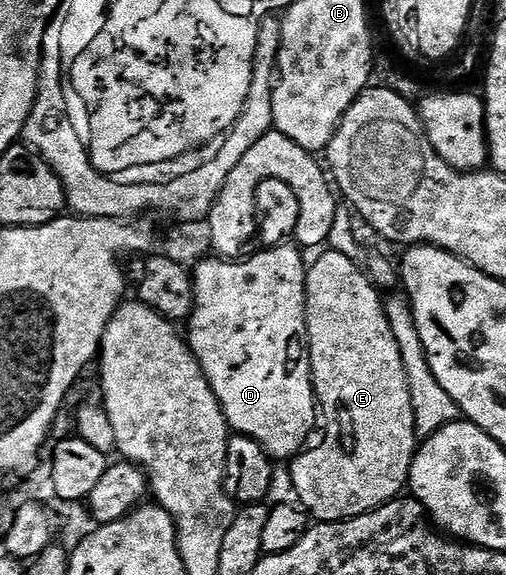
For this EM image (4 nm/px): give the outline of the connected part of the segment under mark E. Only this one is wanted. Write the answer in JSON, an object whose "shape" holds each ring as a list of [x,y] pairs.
{"shape":[[[330,249],[323,253],[307,269],[307,348],[311,351],[315,397],[331,428],[320,447],[300,451],[290,460],[289,467],[302,510],[320,523],[339,523],[366,511],[376,511],[382,503],[390,503],[404,494],[417,440],[411,386],[380,292],[356,260]]]}

